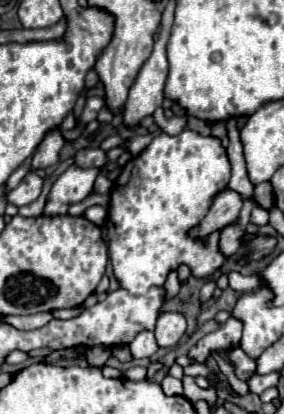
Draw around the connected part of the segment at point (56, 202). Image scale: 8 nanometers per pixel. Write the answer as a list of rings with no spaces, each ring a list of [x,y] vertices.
[[[67,167],[67,171],[53,183],[43,215],[65,215],[69,205],[83,201],[95,183],[99,169],[81,169],[81,167]]]

